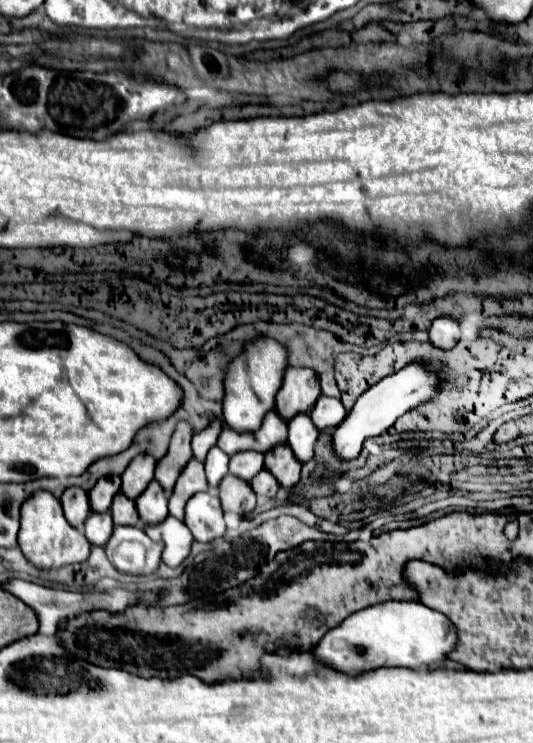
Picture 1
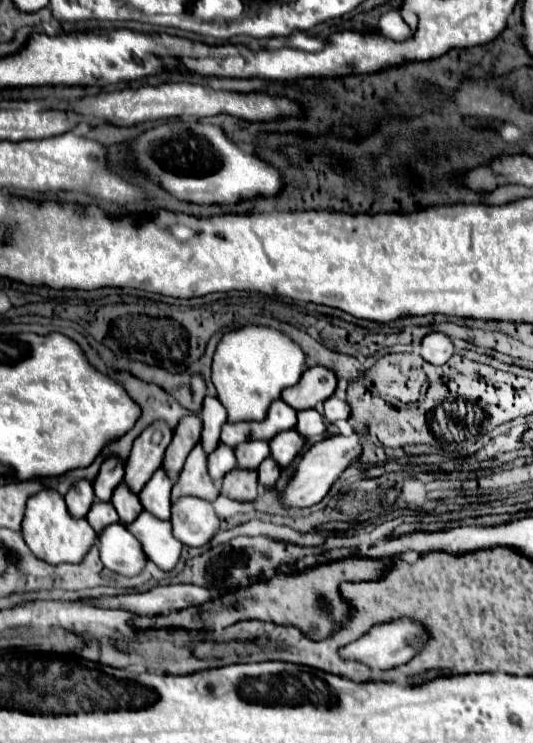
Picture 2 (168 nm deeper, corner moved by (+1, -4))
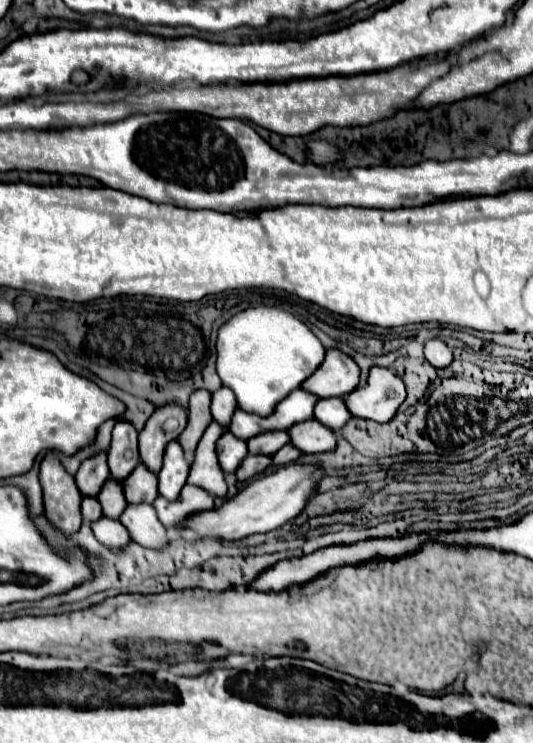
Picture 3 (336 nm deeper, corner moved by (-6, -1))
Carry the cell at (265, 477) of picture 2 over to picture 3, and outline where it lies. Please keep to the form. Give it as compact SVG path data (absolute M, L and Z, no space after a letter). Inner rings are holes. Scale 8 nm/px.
M288 443L288 445L282 447L278 453L272 455L272 463L274 463L274 465L288 465L288 463L298 461L300 455L302 455L302 451L298 451L292 443Z

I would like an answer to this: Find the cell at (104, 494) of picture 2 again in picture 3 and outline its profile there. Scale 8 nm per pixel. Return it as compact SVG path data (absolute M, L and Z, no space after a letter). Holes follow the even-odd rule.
M118 421L112 429L112 445L108 449L110 475L122 481L138 461L138 431L130 421Z

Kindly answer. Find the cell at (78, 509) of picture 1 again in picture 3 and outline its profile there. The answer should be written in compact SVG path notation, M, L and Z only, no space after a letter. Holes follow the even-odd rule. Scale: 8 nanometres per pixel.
M100 451L100 453L92 455L90 459L82 461L78 473L74 475L82 495L98 495L102 483L108 477L110 477L110 469L106 463L106 451Z

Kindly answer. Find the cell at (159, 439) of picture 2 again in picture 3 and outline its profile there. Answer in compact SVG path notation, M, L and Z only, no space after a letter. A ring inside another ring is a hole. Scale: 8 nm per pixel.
M164 403L154 409L144 429L140 431L140 461L150 467L150 471L160 471L166 443L178 439L186 427L186 421L188 413L180 403Z

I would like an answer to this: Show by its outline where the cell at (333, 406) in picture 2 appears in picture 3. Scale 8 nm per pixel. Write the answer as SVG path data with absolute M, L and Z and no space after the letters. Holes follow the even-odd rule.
M374 367L368 373L366 385L354 389L344 401L348 403L350 413L354 417L388 423L396 415L404 397L406 397L406 391L404 391L402 379L392 369ZM388 389L396 389L394 399L386 397Z

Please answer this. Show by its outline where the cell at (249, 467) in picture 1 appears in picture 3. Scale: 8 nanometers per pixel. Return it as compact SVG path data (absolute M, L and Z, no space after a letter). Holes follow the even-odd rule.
M266 431L248 441L248 453L250 455L274 455L286 443L290 443L288 431Z

